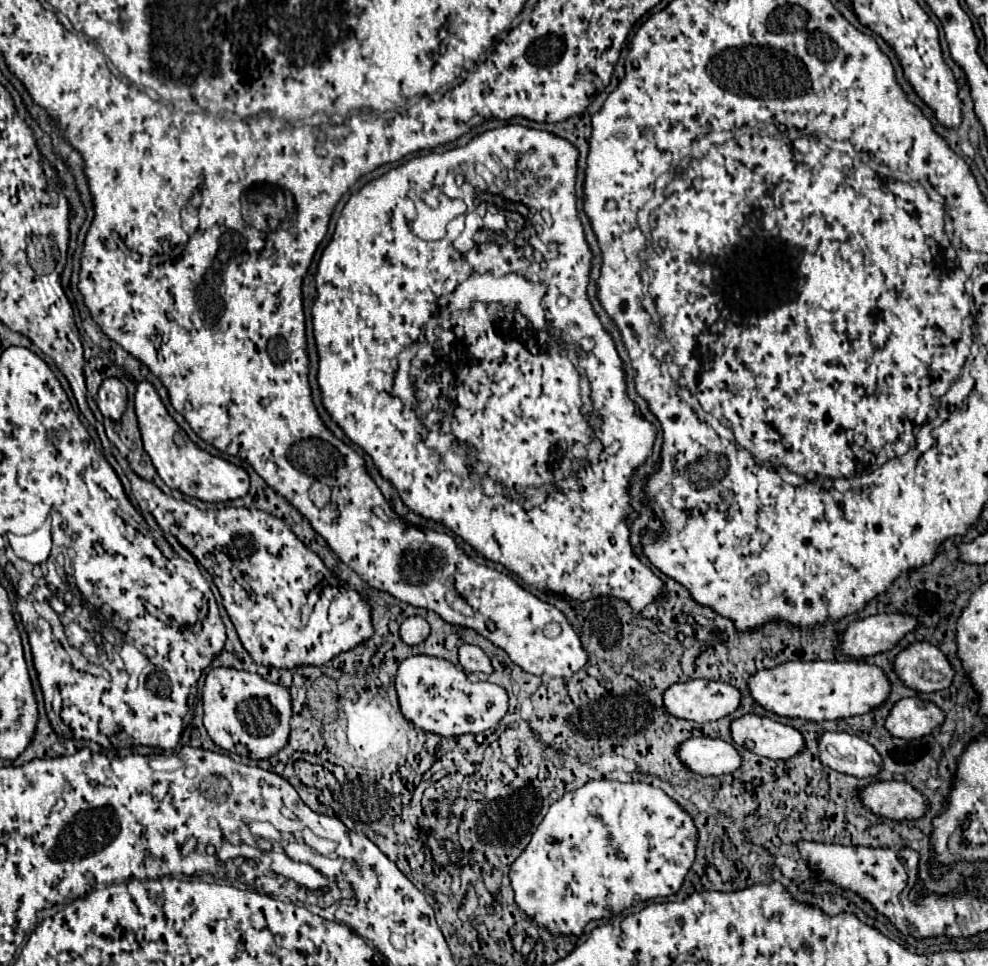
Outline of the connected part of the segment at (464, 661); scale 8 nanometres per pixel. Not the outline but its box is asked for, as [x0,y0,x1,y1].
[458,644,492,674]

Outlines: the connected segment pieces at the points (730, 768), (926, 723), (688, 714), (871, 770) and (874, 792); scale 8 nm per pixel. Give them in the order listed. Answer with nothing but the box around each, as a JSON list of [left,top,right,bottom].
[[678,738,742,776],[886,698,946,740],[664,680,740,722],[818,732,882,778],[860,780,930,820]]

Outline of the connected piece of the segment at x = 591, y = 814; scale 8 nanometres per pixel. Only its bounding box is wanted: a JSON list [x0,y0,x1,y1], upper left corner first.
[510,780,698,936]

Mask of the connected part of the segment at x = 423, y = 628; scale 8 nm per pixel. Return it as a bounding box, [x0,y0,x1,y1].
[400,616,430,646]

